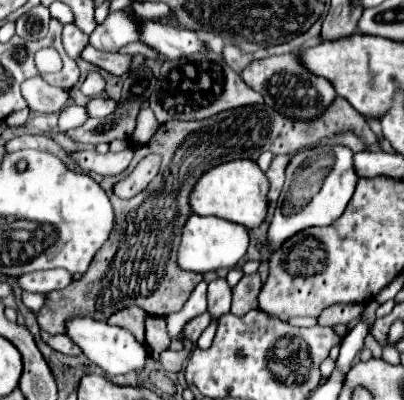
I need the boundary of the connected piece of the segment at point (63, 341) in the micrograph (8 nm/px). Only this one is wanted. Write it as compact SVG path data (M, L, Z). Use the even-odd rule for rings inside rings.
M42 332L42 338L44 338L46 344L50 344L54 350L58 350L62 354L68 354L68 356L80 356L82 354L80 346L76 346L72 342L72 338L68 338L66 334L62 334L62 336L50 336L50 334Z

